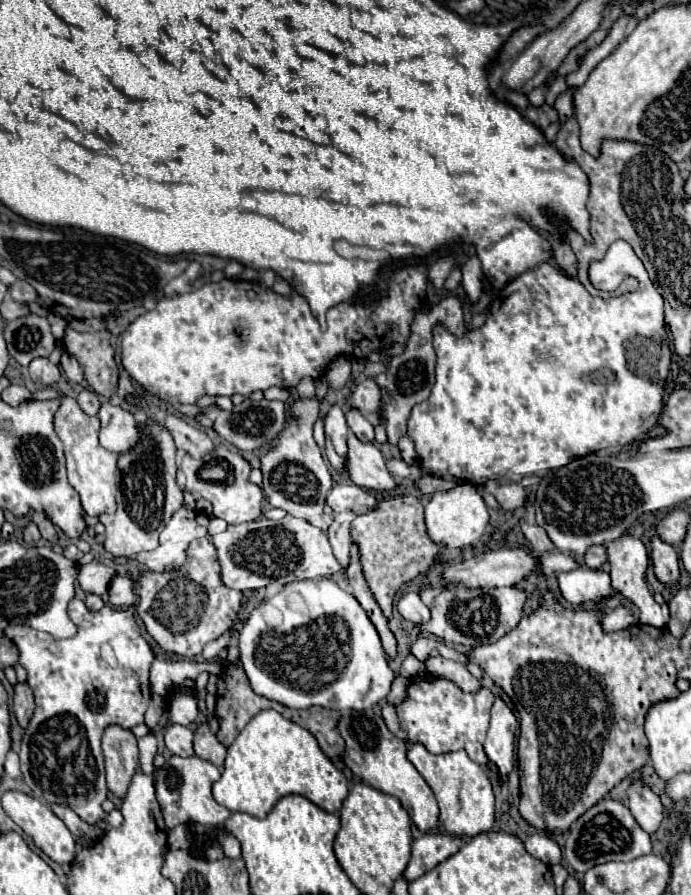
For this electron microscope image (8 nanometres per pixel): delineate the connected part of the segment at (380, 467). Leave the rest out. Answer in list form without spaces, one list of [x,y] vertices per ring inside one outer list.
[[[348,435],[348,457],[346,467],[350,473],[350,479],[370,491],[394,491],[398,487],[398,481],[392,477],[392,473],[386,469],[386,459],[382,451],[372,443],[362,443],[356,439],[356,435]]]

